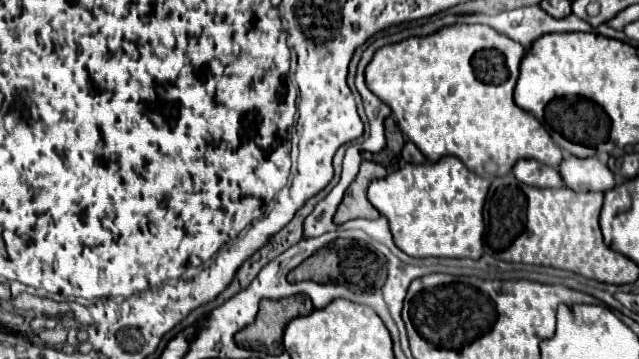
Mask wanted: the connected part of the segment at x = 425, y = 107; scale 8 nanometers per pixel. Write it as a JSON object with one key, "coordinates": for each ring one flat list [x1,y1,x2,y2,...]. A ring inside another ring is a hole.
{"coordinates":[[452,24,428,36,412,36,402,42,382,46,370,64,364,78,372,94,390,106,398,118,400,130,420,148,420,152,436,162,442,156,458,156,466,168,482,178,504,176,520,158,534,158,548,166,558,166,562,160,560,148,552,142,544,126,528,112,514,104,514,86,524,48,508,36,486,24]]}

